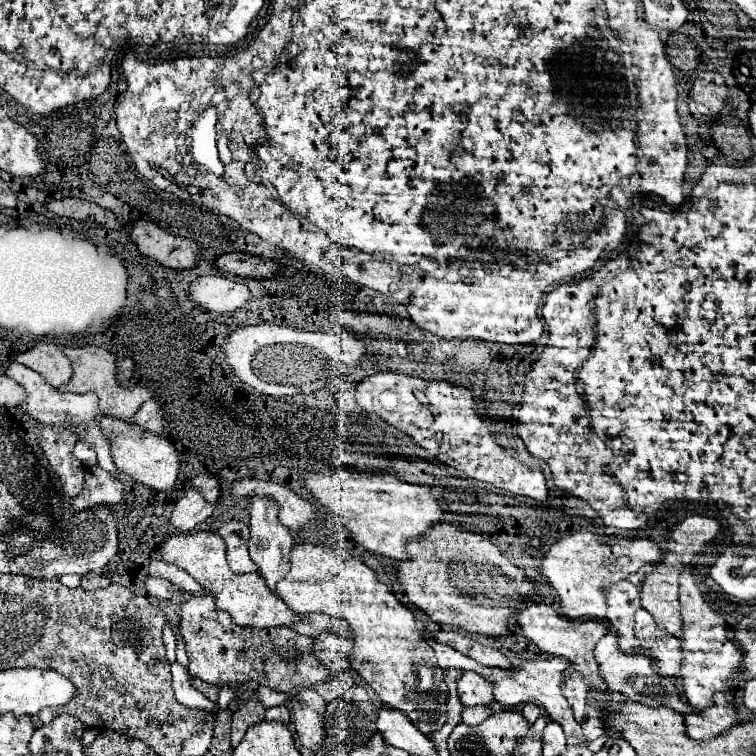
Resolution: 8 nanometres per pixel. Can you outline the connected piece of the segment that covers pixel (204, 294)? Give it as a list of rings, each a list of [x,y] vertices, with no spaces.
[[[205,274],[195,278],[189,288],[187,296],[193,304],[209,312],[235,312],[249,300],[249,288],[237,278],[227,274]]]

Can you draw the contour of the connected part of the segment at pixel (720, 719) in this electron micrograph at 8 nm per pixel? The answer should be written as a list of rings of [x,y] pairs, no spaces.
[[[715,694],[711,708],[707,708],[703,712],[685,714],[687,734],[691,738],[711,740],[711,738],[717,738],[723,730],[729,730],[731,726],[735,726],[739,722],[733,704],[723,702],[723,700],[731,700],[731,698],[727,698],[725,694]]]

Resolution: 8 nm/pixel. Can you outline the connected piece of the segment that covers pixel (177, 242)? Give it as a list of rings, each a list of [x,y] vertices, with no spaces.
[[[133,222],[129,238],[137,244],[141,256],[149,256],[167,268],[193,268],[199,262],[201,248],[195,242],[167,234],[153,222]]]

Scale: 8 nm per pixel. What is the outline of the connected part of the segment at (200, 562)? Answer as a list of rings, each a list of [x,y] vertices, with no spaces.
[[[187,532],[169,536],[161,544],[161,558],[169,564],[175,564],[183,568],[187,574],[191,574],[205,590],[209,590],[215,596],[215,608],[229,612],[233,622],[237,626],[253,626],[253,628],[271,628],[271,626],[287,626],[291,620],[295,620],[295,612],[291,612],[285,602],[275,596],[265,580],[257,574],[235,574],[231,572],[227,560],[225,560],[225,540],[215,532]]]

